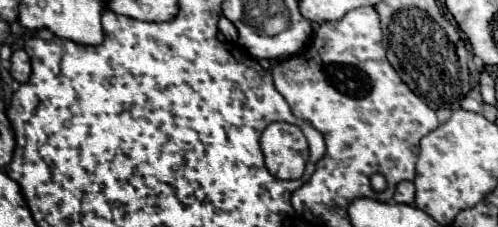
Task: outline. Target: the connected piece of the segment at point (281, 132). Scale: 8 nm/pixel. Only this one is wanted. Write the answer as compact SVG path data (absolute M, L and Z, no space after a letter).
M270 123L262 137L260 149L268 171L278 179L298 179L308 159L308 143L296 125Z

